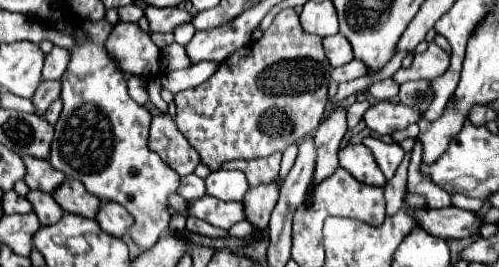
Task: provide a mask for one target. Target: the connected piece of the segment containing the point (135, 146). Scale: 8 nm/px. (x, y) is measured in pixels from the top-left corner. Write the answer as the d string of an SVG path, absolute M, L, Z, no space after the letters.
M107 20L95 24L81 22L91 36L89 42L79 42L71 50L71 62L61 76L63 112L55 124L55 140L51 144L51 166L69 178L85 184L99 198L119 202L133 216L133 226L127 236L143 250L157 244L167 232L171 214L167 198L177 192L179 176L161 156L149 150L151 114L127 94L127 78L117 72L105 52L105 38L111 32Z

